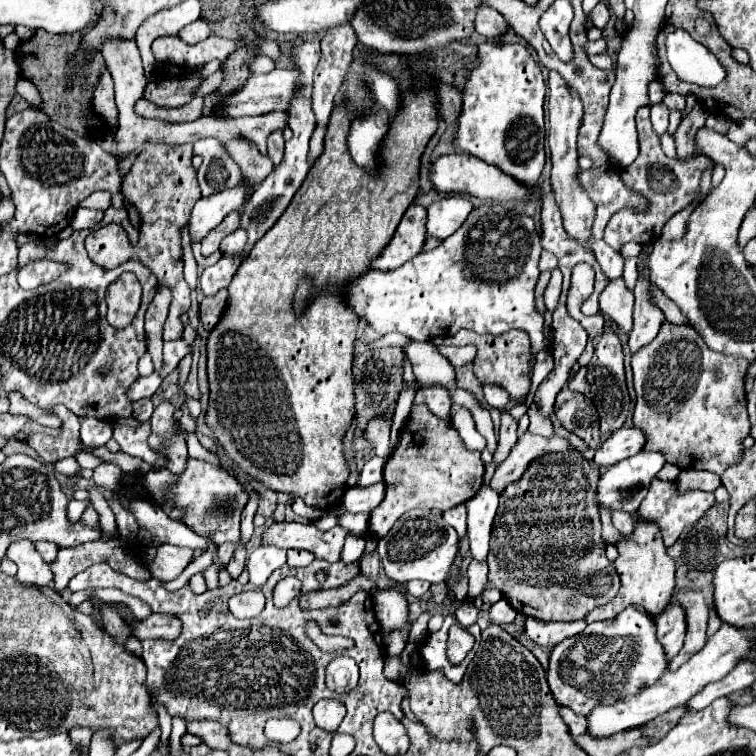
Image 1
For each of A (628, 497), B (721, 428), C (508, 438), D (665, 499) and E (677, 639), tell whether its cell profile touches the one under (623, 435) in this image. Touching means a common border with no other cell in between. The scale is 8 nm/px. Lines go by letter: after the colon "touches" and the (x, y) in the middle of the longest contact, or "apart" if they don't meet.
A: touches (627, 457)
B: touches (642, 432)
C: apart
D: apart
E: apart

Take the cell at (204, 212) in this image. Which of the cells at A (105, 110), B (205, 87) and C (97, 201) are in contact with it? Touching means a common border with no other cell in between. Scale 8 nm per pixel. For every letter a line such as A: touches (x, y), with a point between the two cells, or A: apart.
A: apart
B: apart
C: apart

